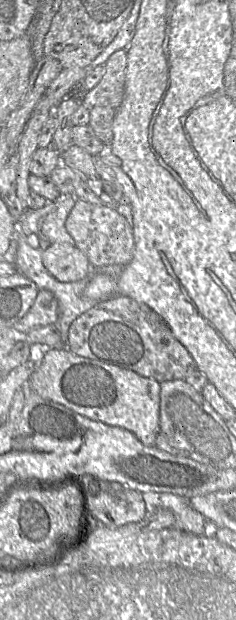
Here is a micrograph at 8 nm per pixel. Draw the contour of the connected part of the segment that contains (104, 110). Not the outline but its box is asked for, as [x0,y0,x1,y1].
[80,49,126,144]

